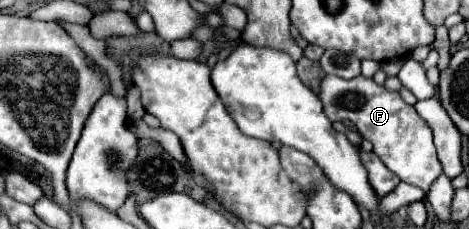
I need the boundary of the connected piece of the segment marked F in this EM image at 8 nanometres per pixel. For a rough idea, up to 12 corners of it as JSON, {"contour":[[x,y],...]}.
{"contour":[[325,76],[331,122],[349,120],[403,182],[443,170],[429,124],[365,76]]}

